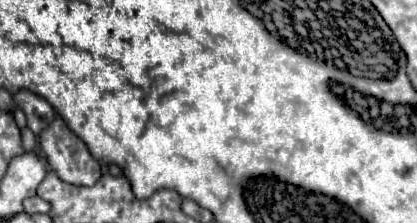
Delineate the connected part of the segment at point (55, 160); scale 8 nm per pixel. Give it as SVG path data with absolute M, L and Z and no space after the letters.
M55 114L53 122L39 134L39 142L47 164L61 180L79 186L91 186L99 180L99 160L91 156L85 142L65 124L59 114Z

